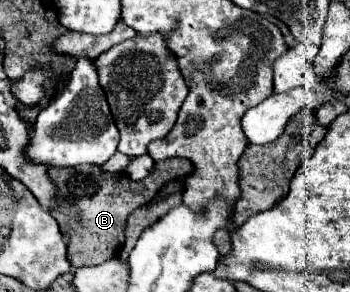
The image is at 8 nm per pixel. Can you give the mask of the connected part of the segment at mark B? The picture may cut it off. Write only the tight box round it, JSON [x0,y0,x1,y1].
[49,158,193,266]

